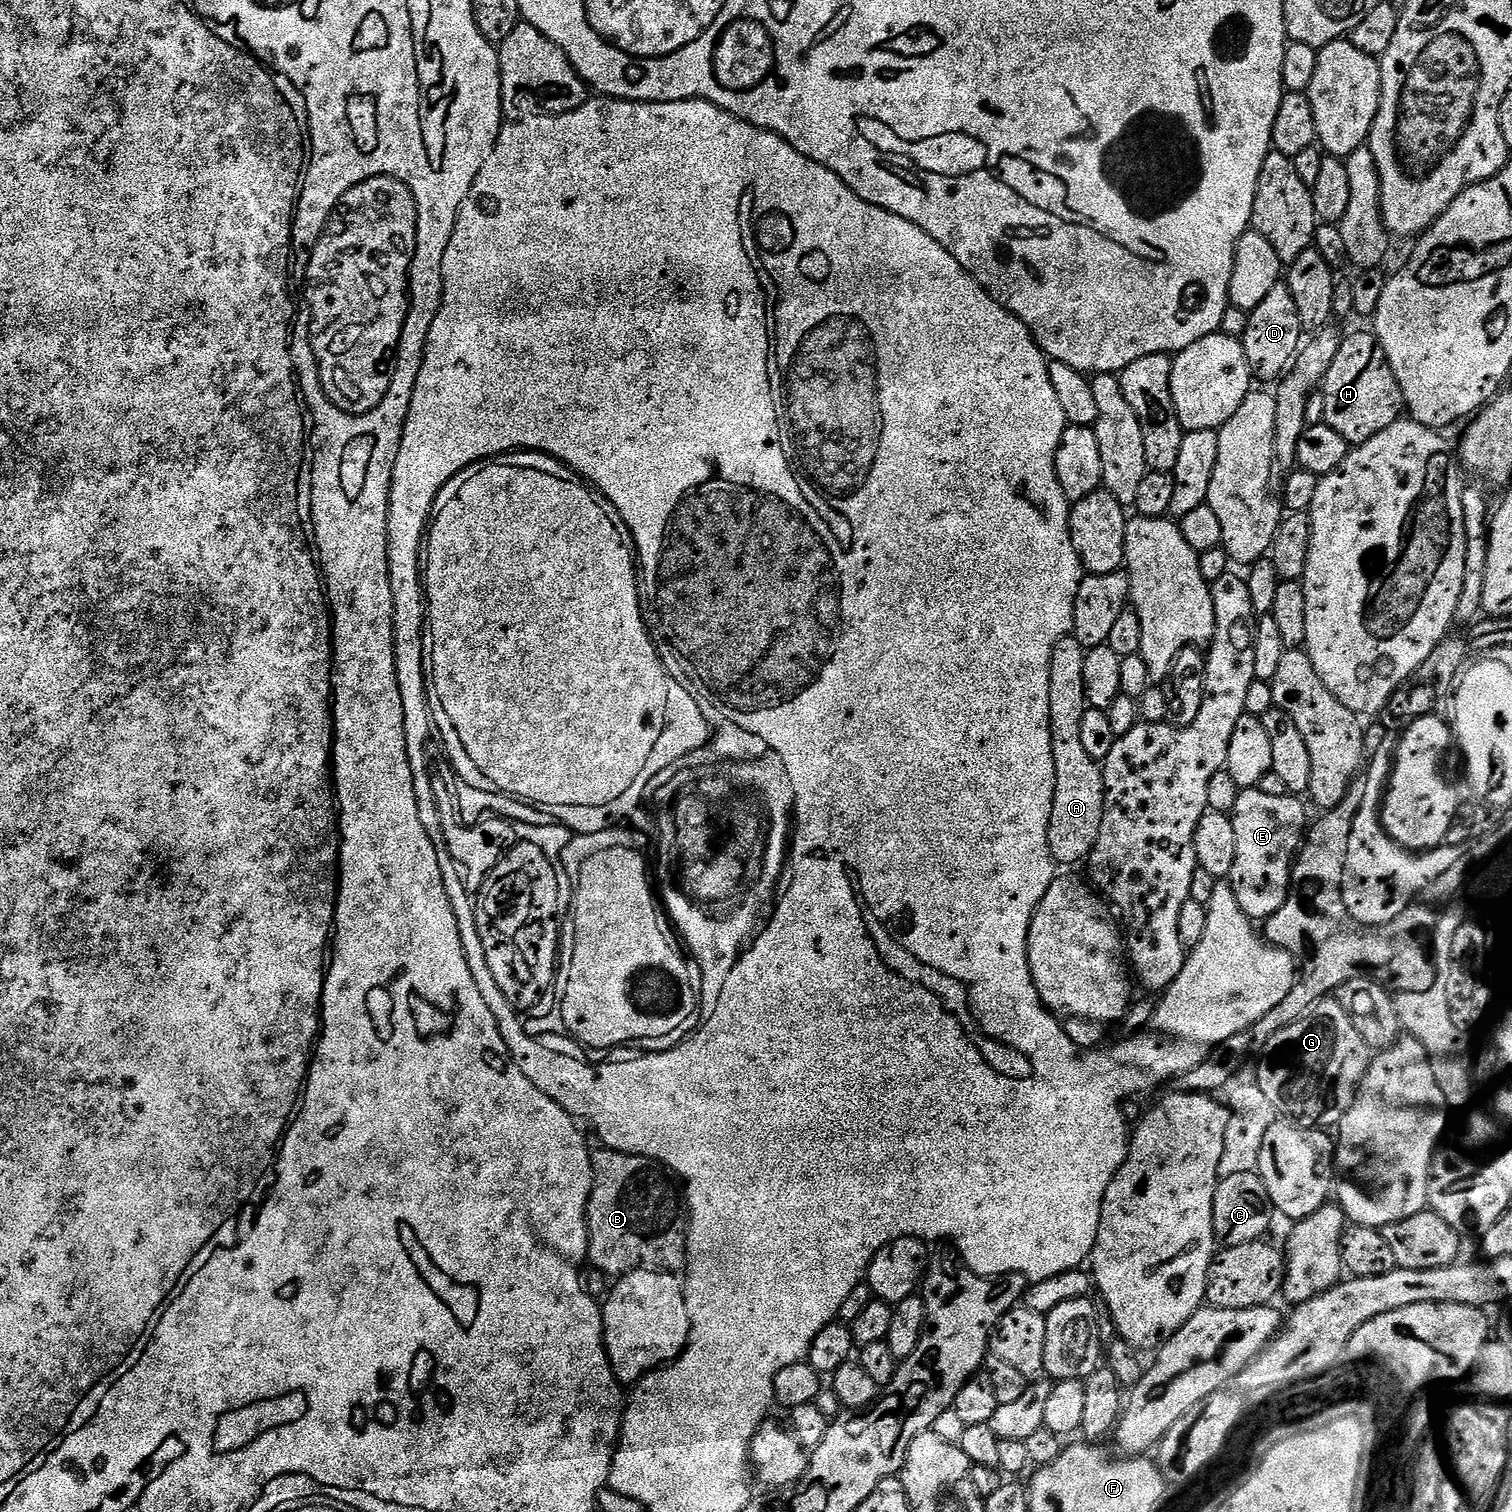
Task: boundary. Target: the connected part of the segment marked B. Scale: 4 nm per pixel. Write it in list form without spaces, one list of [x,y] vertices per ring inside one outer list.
[[[603,1146],[597,1149],[592,1152],[594,1183],[588,1203],[590,1264],[611,1278],[640,1269],[683,1273],[688,1263],[689,1214],[677,1177],[645,1156],[631,1156]]]

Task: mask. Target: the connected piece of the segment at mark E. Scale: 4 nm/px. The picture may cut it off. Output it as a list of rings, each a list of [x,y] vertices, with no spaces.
[[[1258,786],[1245,788],[1239,793],[1237,804],[1230,813],[1238,841],[1238,855],[1234,858],[1230,883],[1234,898],[1238,898],[1238,906],[1253,922],[1267,922],[1273,914],[1282,910],[1288,900],[1292,865],[1306,836],[1304,804],[1300,800],[1303,799],[1292,794],[1262,794]]]

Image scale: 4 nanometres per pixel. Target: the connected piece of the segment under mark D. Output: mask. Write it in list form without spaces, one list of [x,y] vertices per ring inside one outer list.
[[[1287,283],[1276,284],[1274,290],[1270,290],[1270,294],[1262,298],[1262,302],[1258,302],[1256,309],[1248,313],[1248,320],[1242,343],[1246,350],[1246,362],[1250,366],[1253,377],[1257,381],[1279,381],[1302,347],[1298,306],[1294,306],[1294,294],[1288,289]]]

